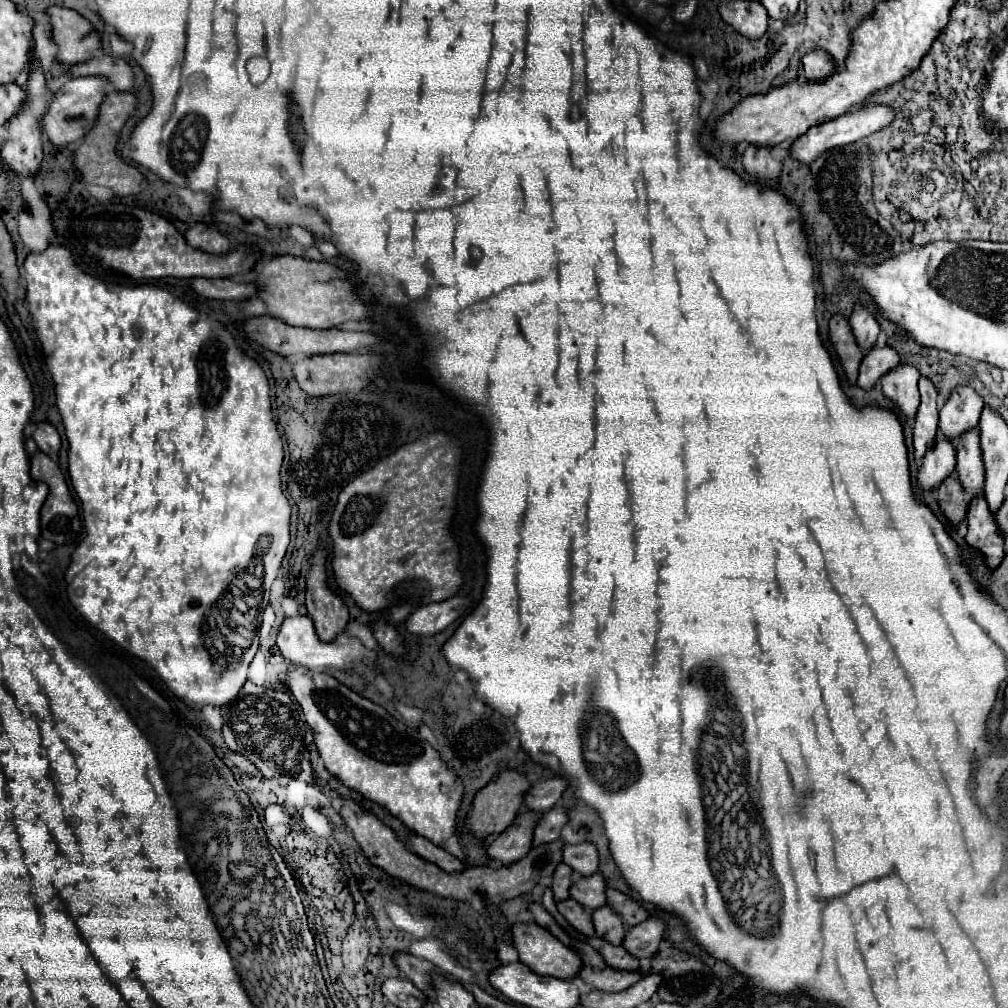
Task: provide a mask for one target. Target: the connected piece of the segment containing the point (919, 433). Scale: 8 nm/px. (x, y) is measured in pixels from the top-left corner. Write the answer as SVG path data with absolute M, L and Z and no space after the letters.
M921 378L919 392L921 392L921 404L919 404L915 428L913 428L913 456L915 456L915 460L921 460L923 454L935 444L937 420L939 420L935 386L931 386L931 382L927 382L927 378Z

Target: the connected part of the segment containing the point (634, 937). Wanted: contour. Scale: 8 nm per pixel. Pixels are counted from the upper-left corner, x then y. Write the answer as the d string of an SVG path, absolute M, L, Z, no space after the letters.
M649 918L627 932L623 946L627 946L627 950L631 950L631 954L635 954L637 958L651 960L659 950L663 934L665 922L661 918Z

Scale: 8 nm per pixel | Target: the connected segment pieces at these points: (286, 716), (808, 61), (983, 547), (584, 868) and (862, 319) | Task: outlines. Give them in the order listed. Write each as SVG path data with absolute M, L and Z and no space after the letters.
M265 688L263 692L241 692L235 702L223 708L223 740L225 744L253 762L265 778L299 778L309 786L317 786L315 772L311 768L309 746L305 744L307 724L303 720L301 706L283 690Z
M815 50L815 52L807 52L803 56L803 68L805 68L805 78L811 82L821 82L827 76L831 76L835 72L835 60L831 58L831 54L823 52L823 50Z
M985 498L971 500L967 522L967 544L983 556L983 562L989 566L989 570L995 570L1003 560L1003 536L995 526L995 516L989 512Z
M583 842L583 844L575 844L575 846L569 844L563 848L563 862L579 874L591 876L599 870L597 846L591 842Z
M855 306L851 318L849 318L851 330L855 334L855 340L863 352L869 352L879 336L879 324L871 312L867 312L863 306Z

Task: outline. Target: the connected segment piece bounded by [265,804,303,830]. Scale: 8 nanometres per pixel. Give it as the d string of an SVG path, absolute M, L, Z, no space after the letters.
M271 804L271 806L265 808L265 822L267 822L269 828L273 828L275 824L287 824L287 826L293 826L293 828L297 830L297 828L303 826L301 820L291 818L291 816L285 812L285 808L279 806L279 804Z

